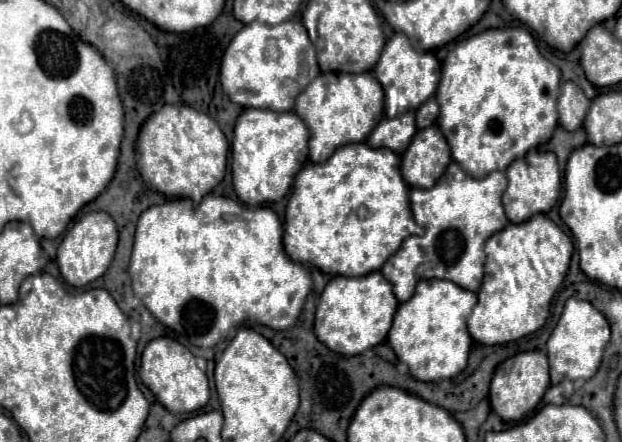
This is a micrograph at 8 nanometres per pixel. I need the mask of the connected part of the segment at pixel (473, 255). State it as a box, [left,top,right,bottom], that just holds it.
[382,162,508,302]

